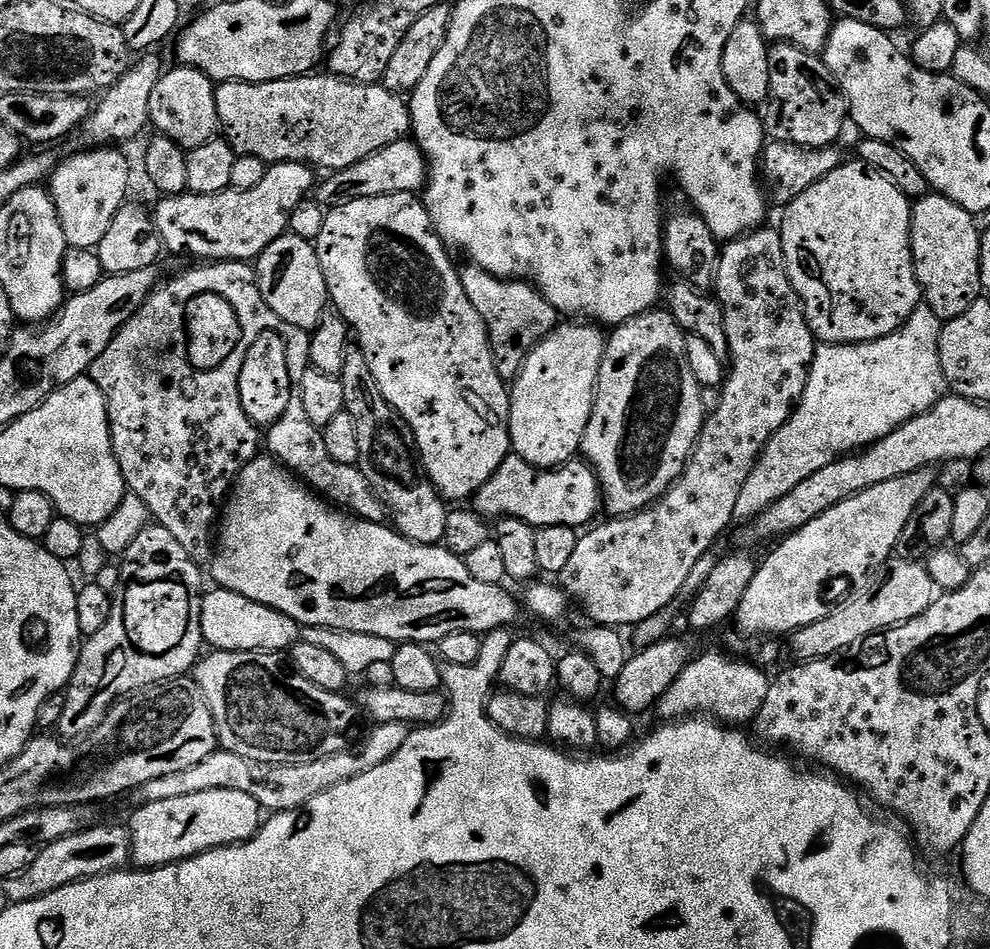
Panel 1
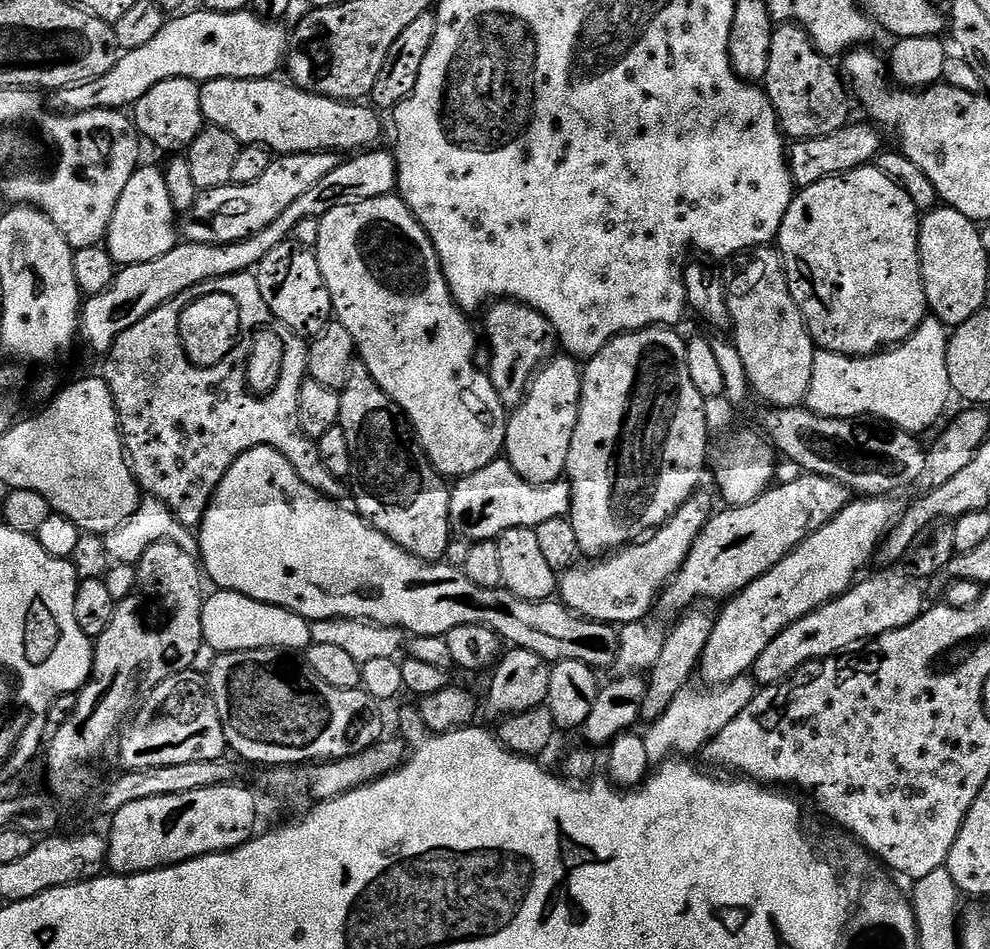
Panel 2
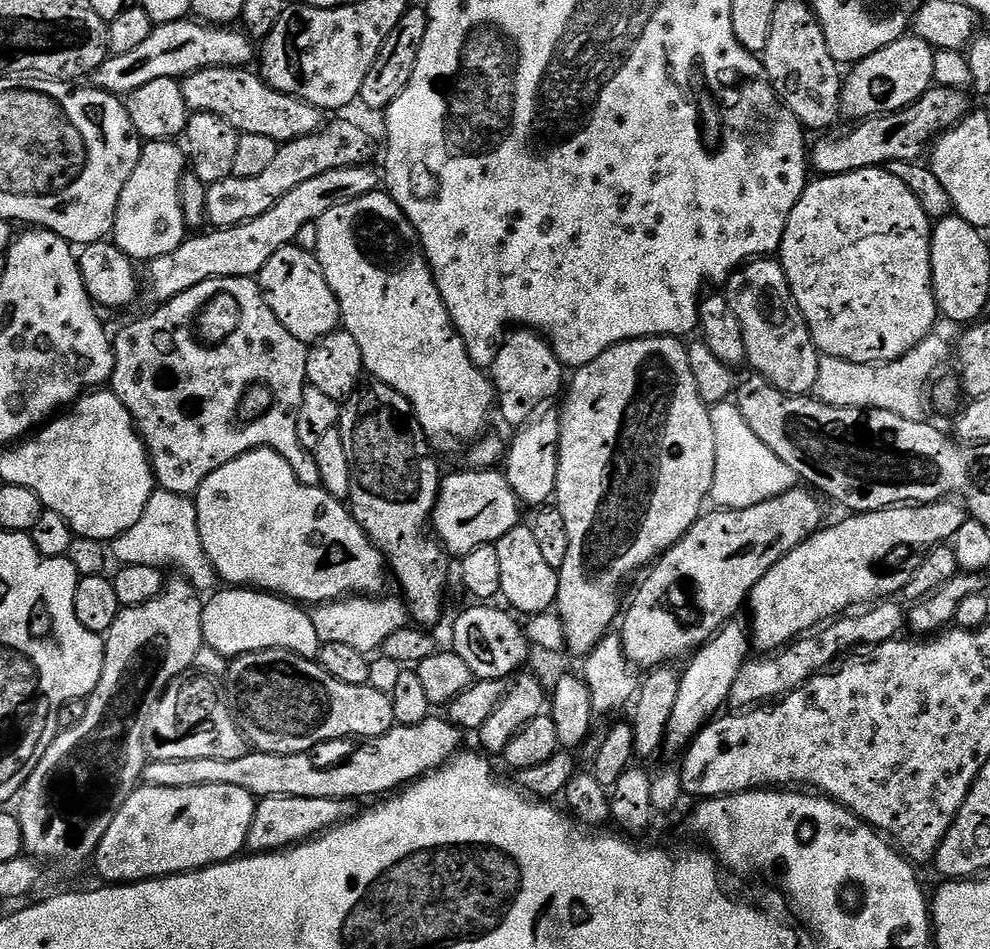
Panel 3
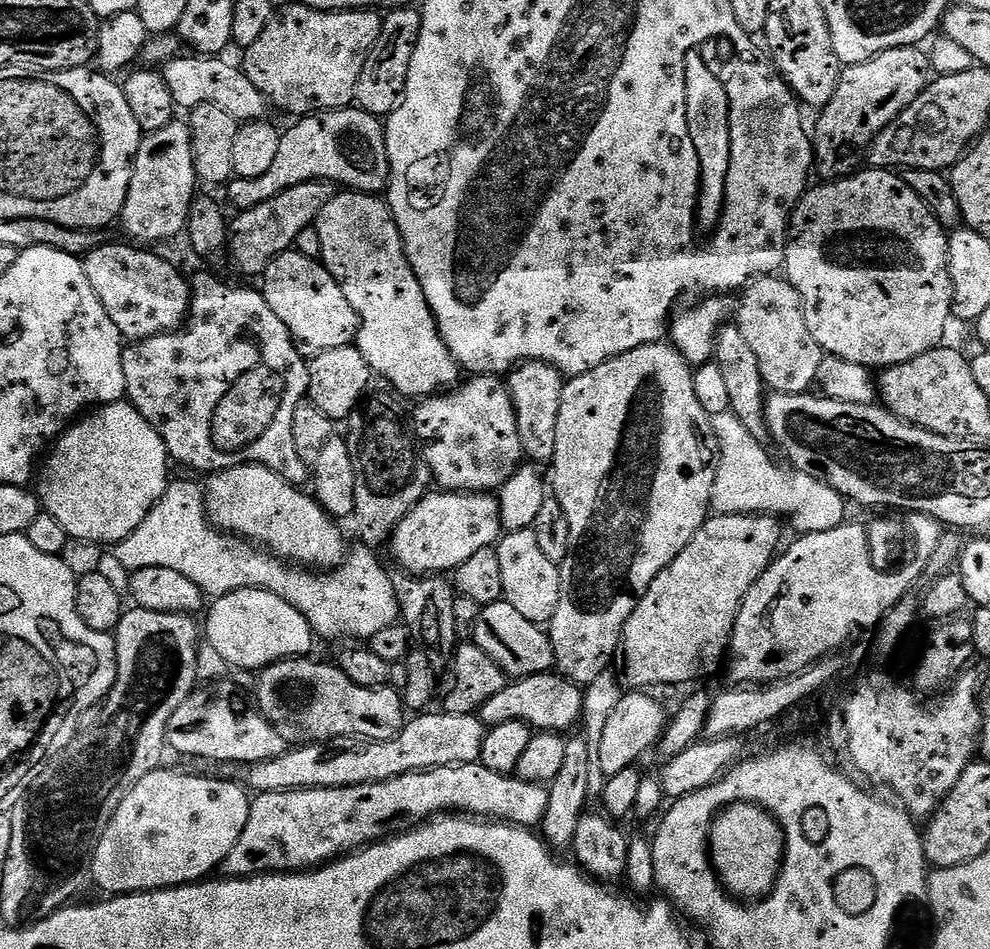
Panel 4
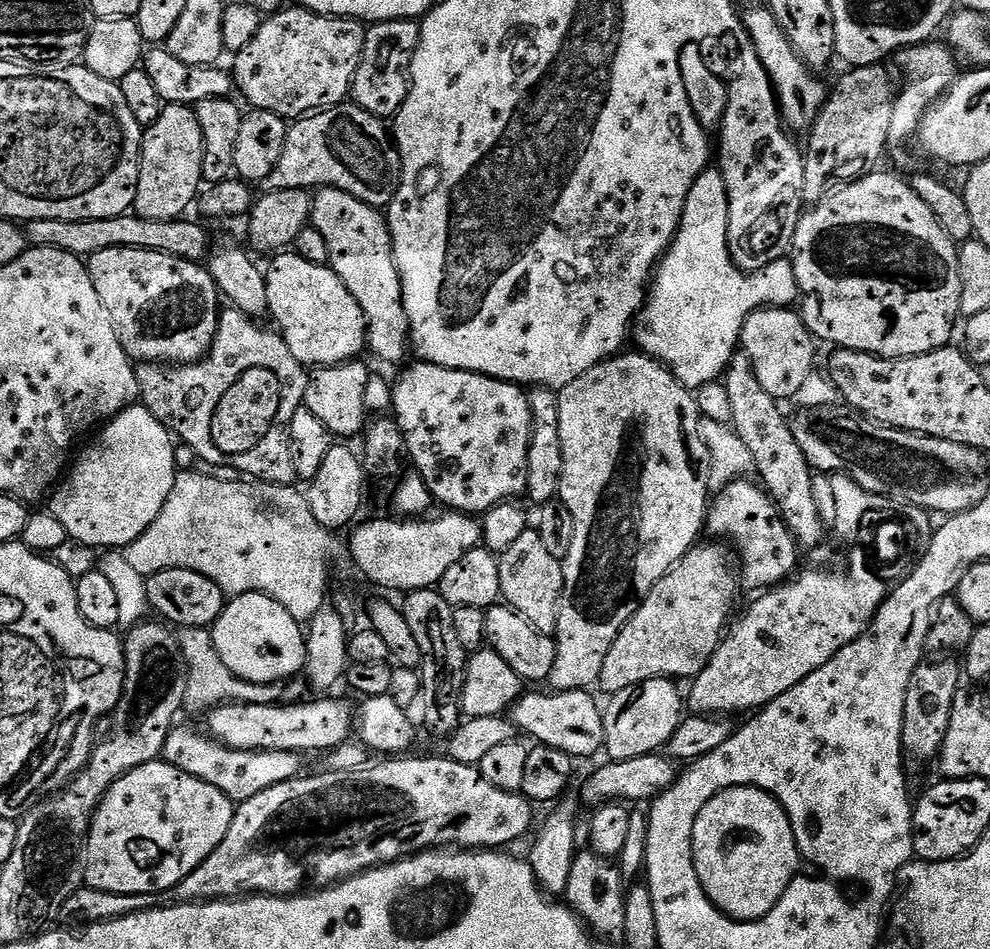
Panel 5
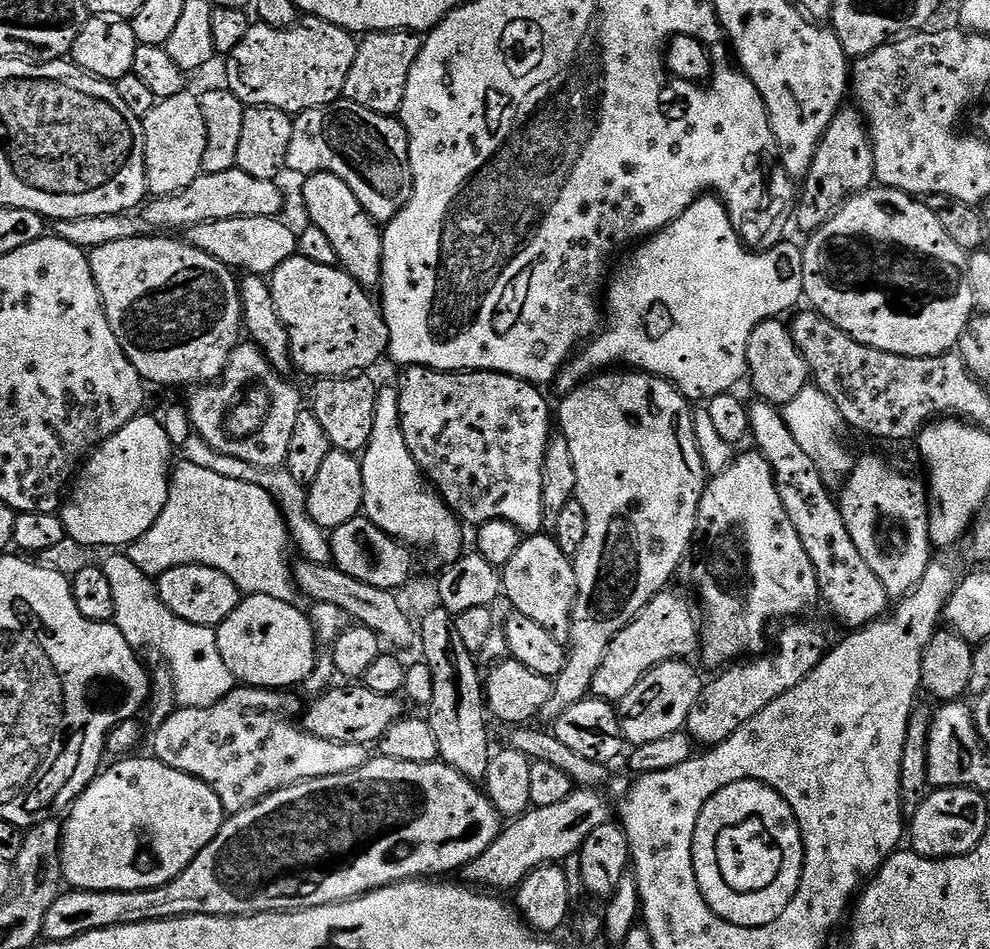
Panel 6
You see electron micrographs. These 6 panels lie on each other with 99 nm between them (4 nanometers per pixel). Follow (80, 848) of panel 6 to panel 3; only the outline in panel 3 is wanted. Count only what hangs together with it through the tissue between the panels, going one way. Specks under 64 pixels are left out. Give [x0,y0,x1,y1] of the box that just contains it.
[94,786,257,885]

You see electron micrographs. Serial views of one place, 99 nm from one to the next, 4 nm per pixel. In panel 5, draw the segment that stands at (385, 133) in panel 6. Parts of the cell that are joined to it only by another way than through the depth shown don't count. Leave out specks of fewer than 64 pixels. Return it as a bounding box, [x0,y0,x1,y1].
[262,102,400,210]

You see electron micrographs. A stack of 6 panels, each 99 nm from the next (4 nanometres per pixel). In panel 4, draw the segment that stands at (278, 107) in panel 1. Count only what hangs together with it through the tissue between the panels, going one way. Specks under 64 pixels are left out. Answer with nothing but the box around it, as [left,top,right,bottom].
[162,54,270,122]

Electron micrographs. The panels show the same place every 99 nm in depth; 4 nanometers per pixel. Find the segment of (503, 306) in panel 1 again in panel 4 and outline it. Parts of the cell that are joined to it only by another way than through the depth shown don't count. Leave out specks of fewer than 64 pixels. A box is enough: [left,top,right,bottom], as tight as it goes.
[506,360,565,465]

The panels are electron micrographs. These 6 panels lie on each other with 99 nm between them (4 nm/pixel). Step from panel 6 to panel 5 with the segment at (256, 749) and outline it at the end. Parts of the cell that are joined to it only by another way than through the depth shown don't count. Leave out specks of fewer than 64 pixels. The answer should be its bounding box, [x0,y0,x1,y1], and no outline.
[162,727,301,802]

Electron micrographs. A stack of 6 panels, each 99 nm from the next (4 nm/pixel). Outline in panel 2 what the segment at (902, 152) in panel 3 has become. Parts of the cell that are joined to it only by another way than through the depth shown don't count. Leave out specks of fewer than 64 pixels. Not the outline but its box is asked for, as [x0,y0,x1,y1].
[786,122,882,189]

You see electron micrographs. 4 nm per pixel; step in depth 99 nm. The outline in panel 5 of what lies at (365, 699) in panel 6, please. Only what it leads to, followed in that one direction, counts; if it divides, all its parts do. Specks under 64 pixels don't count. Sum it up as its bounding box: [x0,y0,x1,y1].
[207,700,354,754]

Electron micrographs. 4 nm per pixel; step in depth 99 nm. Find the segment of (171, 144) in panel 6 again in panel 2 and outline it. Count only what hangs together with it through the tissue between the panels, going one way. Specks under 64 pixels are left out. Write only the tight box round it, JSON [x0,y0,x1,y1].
[106,167,178,266]

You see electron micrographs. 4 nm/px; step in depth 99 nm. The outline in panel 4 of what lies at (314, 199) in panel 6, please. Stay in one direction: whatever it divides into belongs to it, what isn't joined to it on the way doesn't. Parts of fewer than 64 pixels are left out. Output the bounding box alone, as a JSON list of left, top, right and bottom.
[314,190,462,398]

